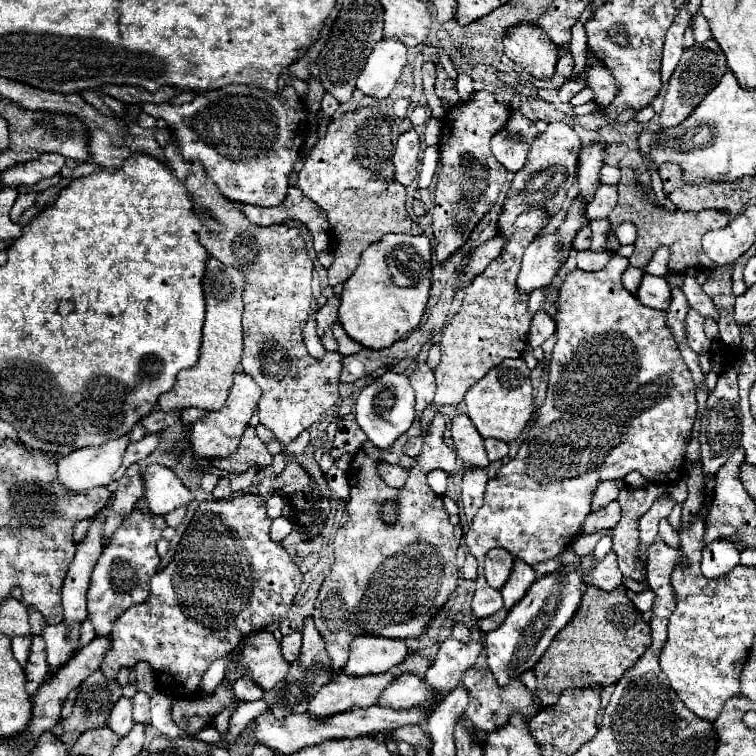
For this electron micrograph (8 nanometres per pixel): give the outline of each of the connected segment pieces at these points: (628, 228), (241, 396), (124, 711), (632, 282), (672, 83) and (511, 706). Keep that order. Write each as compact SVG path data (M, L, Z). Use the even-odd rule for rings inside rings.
M620 224L614 234L620 244L634 244L636 242L636 226L634 224Z
M246 372L234 374L234 386L230 388L224 408L216 410L216 412L206 412L204 418L200 418L190 428L190 450L194 452L194 456L196 458L226 458L232 452L236 452L242 432L254 414L254 408L258 406L260 396L262 396L262 390L250 374L246 374Z
M122 696L114 708L112 708L112 714L108 718L108 726L118 734L118 736L126 736L130 730L132 730L132 698L128 696Z
M628 266L628 268L626 268L626 272L622 274L622 282L624 282L626 290L630 290L632 294L636 294L636 292L638 292L642 278L644 278L644 272L642 272L640 268L636 268L636 266Z
M708 38L702 44L694 44L694 46L686 48L676 70L672 72L672 76L668 80L668 92L664 96L664 108L660 112L660 126L664 126L664 128L676 126L676 124L680 124L680 120L690 116L690 112L700 104L700 100L704 100L704 96L708 92L712 92L712 88L720 82L720 78L726 72L728 72L726 56L714 38Z
M482 650L476 662L476 668L470 668L464 674L464 686L470 692L469 704L465 710L466 717L474 724L476 730L481 734L488 732L496 732L500 728L504 728L508 724L508 720L518 712L520 716L524 716L526 720L530 720L532 716L538 714L538 706L534 704L532 692L516 678L512 678L506 686L500 686L496 676L492 674L492 670L486 664L486 652Z

